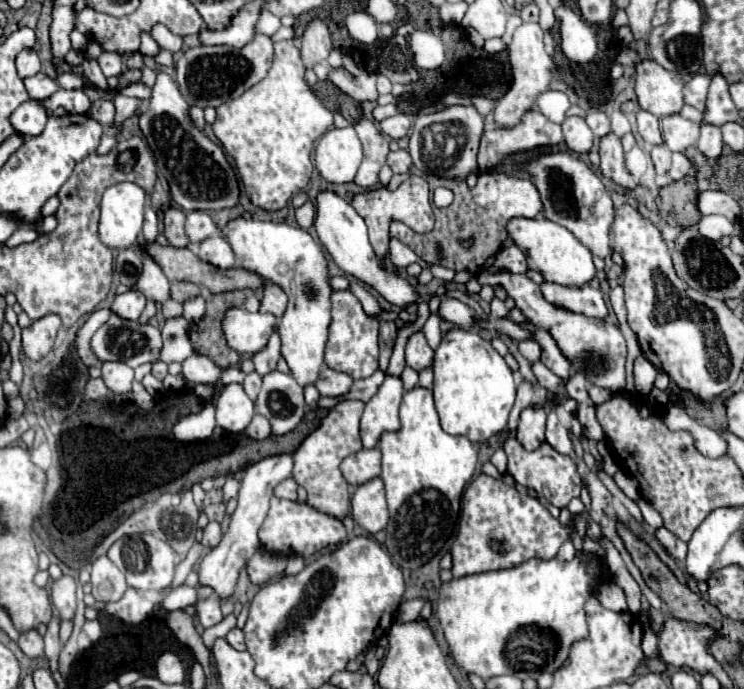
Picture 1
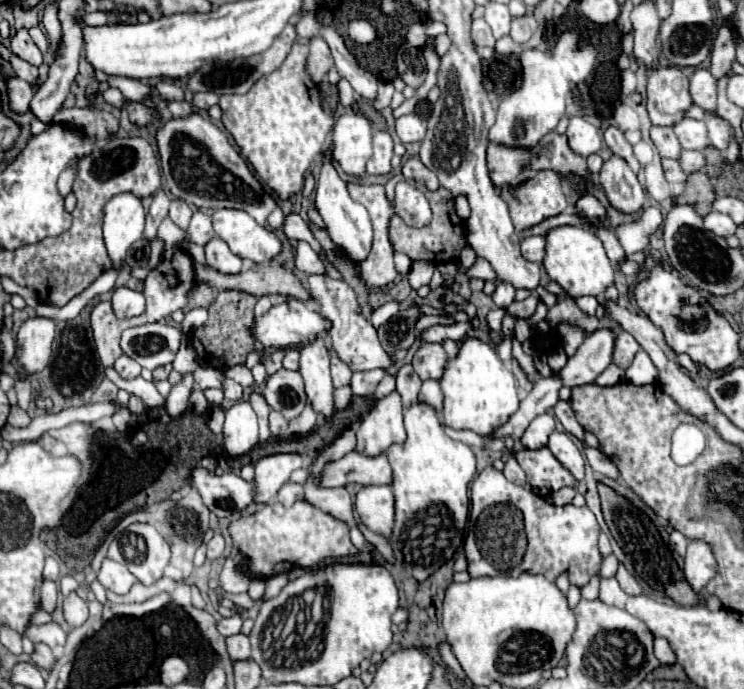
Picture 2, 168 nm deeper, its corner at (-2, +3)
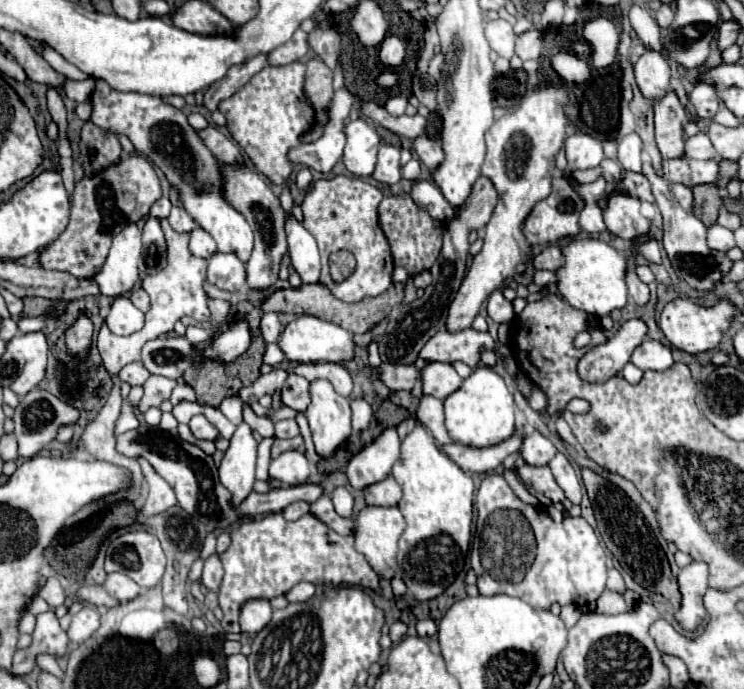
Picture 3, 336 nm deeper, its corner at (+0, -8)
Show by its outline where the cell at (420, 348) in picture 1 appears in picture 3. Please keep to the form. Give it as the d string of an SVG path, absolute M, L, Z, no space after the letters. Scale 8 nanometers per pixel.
M439 361L427 363L419 373L419 377L423 381L423 393L433 395L437 399L445 399L451 391L459 389L459 383L463 381L455 373L451 363L439 363Z

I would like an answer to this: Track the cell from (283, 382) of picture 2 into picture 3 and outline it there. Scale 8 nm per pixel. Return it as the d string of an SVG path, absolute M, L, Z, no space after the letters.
M291 373L281 387L281 403L303 413L309 403L309 381Z

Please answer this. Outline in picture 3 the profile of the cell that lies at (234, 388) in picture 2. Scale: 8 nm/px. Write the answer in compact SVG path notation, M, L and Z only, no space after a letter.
M247 403L243 405L243 421L261 437L273 437L273 423L267 417L257 417Z

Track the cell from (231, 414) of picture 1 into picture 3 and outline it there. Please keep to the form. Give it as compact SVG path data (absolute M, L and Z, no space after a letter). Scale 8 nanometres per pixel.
M241 423L231 437L231 445L219 465L221 483L233 493L233 503L241 503L253 489L257 441L247 423Z

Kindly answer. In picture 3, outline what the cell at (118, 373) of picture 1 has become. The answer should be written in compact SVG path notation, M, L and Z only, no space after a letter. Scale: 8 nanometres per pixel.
M129 363L119 371L119 379L129 385L143 385L149 377L149 371L141 363Z

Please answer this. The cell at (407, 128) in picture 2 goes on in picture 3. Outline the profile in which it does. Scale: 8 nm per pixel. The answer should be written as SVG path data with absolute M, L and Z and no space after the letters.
M419 135L413 139L413 147L411 147L413 155L419 157L421 163L425 163L429 169L435 169L441 161L443 161L443 151L441 145L437 141L431 141L425 135Z

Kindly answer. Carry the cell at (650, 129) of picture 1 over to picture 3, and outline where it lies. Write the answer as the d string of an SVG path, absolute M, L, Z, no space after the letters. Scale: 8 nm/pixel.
M675 157L675 159L663 159L663 177L669 183L683 183L691 185L691 175L689 175L689 165L687 157Z

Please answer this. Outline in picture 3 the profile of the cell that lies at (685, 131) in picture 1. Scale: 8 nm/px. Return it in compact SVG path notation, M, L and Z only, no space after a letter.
M697 133L685 141L685 157L689 159L719 159L711 139L705 133Z

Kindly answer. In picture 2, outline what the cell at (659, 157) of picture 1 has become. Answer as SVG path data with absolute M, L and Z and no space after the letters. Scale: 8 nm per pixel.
M665 158L665 160L663 160L663 170L665 170L665 178L667 178L669 182L681 182L681 184L685 184L687 174L681 170L681 166L679 166L677 160Z

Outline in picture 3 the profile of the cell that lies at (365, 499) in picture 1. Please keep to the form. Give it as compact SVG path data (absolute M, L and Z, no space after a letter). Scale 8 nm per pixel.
M367 505L365 509L359 511L355 519L355 549L365 555L369 565L377 571L379 577L391 579L395 569L397 569L397 539L401 537L405 529L405 519L397 507L371 507Z

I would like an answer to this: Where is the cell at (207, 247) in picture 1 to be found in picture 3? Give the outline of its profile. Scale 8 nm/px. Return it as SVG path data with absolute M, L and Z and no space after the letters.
M215 253L209 257L207 279L225 291L239 291L245 285L245 265L231 253Z

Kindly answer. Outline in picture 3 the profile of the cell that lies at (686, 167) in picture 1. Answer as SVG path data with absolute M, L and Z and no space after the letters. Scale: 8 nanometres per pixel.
M691 159L689 167L691 167L691 181L693 181L693 185L713 183L717 179L717 173L719 173L717 161L695 161L695 159Z

